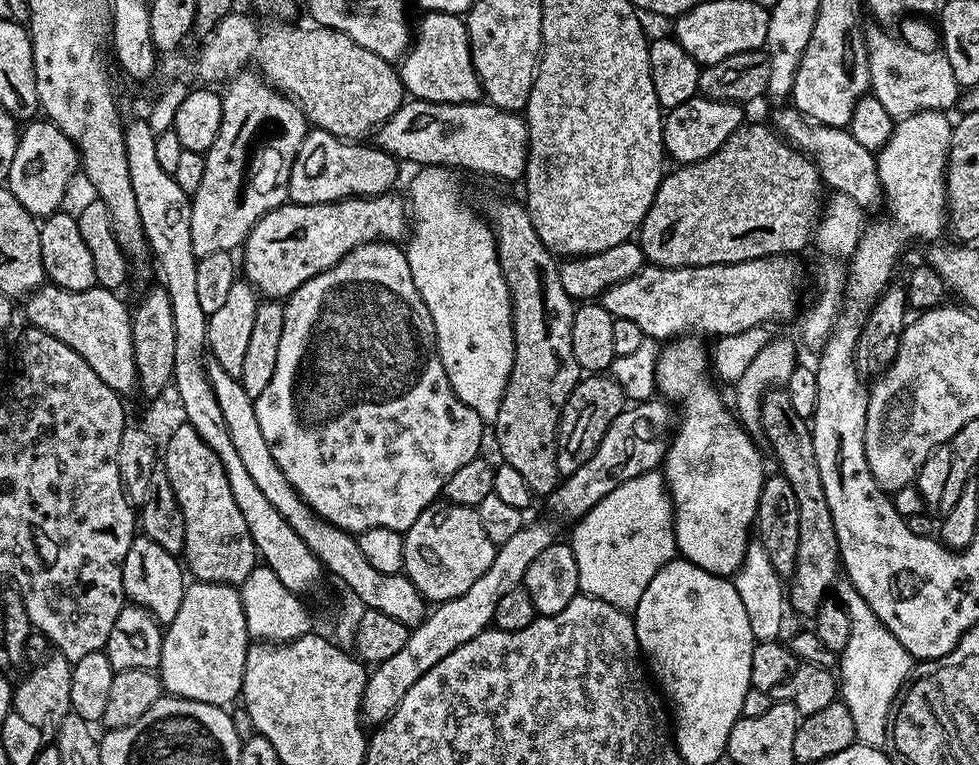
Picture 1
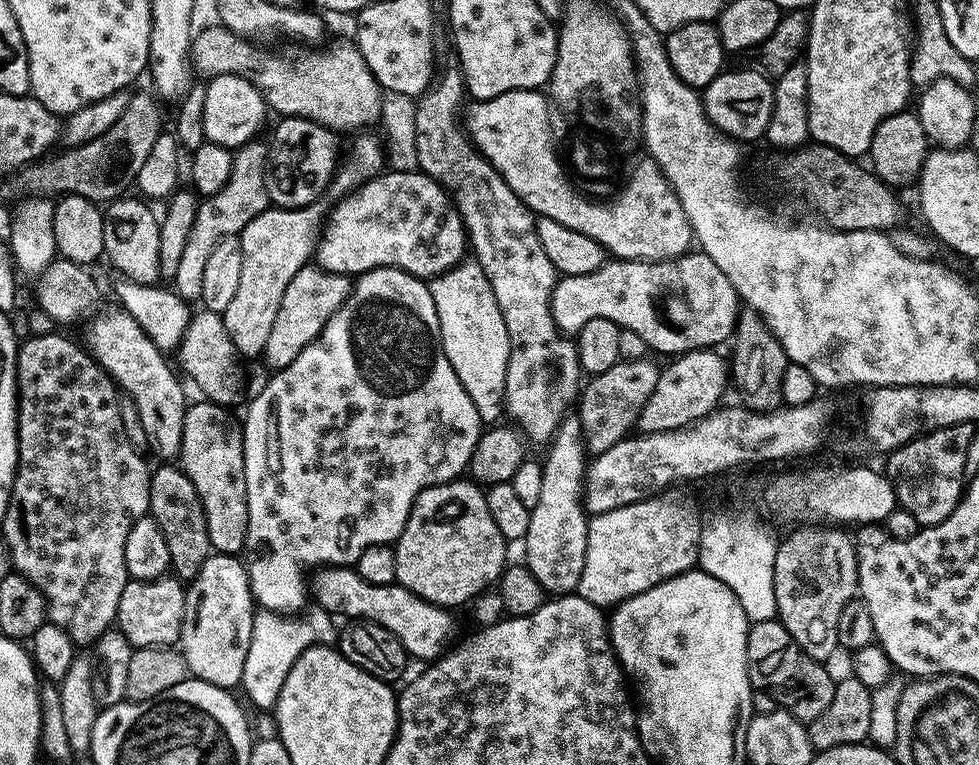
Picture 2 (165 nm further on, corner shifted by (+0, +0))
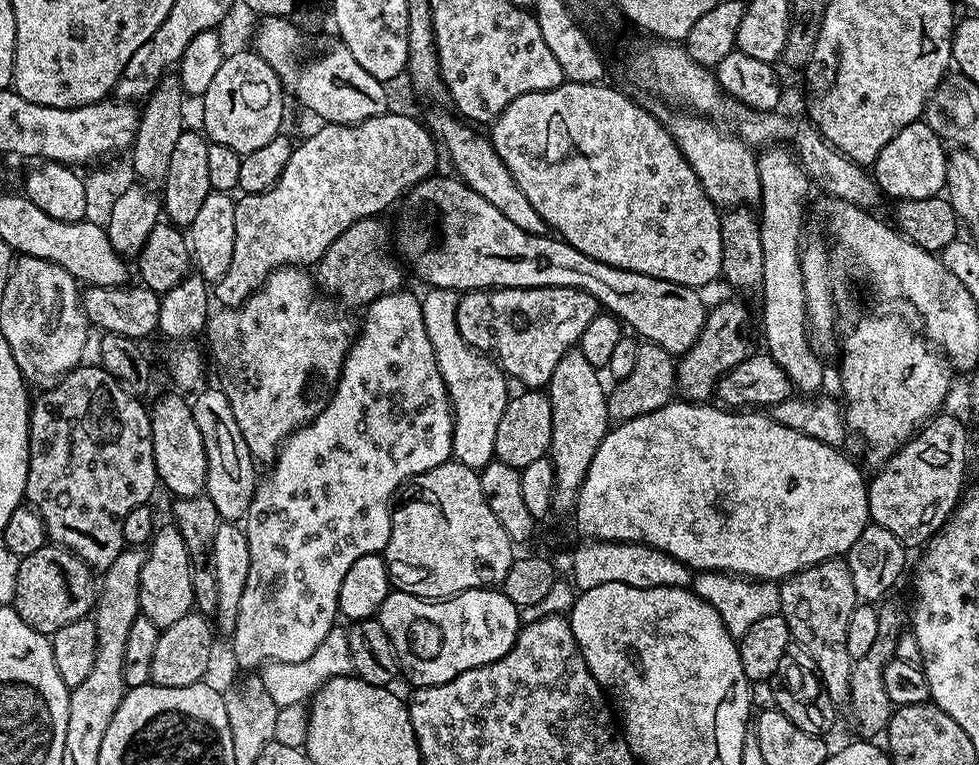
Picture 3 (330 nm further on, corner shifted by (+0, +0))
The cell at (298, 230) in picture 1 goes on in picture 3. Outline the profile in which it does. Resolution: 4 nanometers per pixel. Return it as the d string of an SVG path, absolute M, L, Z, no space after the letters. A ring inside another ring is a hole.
M452 174L440 175L429 176L405 195L400 221L397 222L396 228L394 224L394 244L399 255L407 261L410 268L412 263L413 270L425 280L425 285L453 290L580 288L593 296L597 305L615 316L621 325L628 327L629 324L637 337L644 336L640 338L647 343L662 346L667 352L672 353L673 357L680 358L699 341L705 322L706 305L704 306L704 300L697 289L615 268L582 254L582 250L574 250L574 246L570 246L565 240L553 238L548 234L530 234L514 226L514 222L503 216L491 202L486 202L482 194L474 194L474 190L470 190L470 186L466 186L463 180Z

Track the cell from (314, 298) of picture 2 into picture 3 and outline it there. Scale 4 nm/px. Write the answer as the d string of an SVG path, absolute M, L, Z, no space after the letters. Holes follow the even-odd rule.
M371 216L354 222L350 230L338 234L338 238L330 242L326 254L320 259L320 263L315 265L314 272L318 277L319 287L329 297L339 301L345 309L363 309L378 298L401 291L405 287L405 265L394 251L394 236L389 225L387 228L382 221L383 219Z

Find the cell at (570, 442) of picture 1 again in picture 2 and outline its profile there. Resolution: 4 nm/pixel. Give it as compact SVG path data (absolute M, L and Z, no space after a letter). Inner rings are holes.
M652 358L620 359L617 364L610 366L610 370L602 370L602 374L591 377L581 387L578 393L578 415L584 431L584 446L589 453L610 450L610 446L625 439L637 427L639 415L654 394L660 371Z

